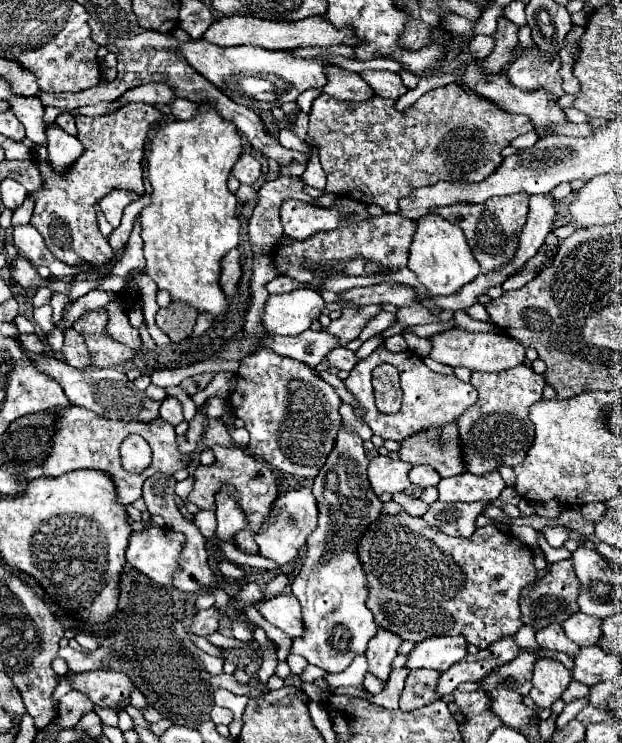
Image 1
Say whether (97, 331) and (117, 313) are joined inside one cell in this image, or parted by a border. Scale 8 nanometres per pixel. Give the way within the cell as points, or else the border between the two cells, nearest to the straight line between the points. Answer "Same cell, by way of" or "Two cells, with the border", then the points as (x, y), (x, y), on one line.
Two cells, with the border (107, 307), (109, 311), (107, 330), (111, 338), (139, 352)

